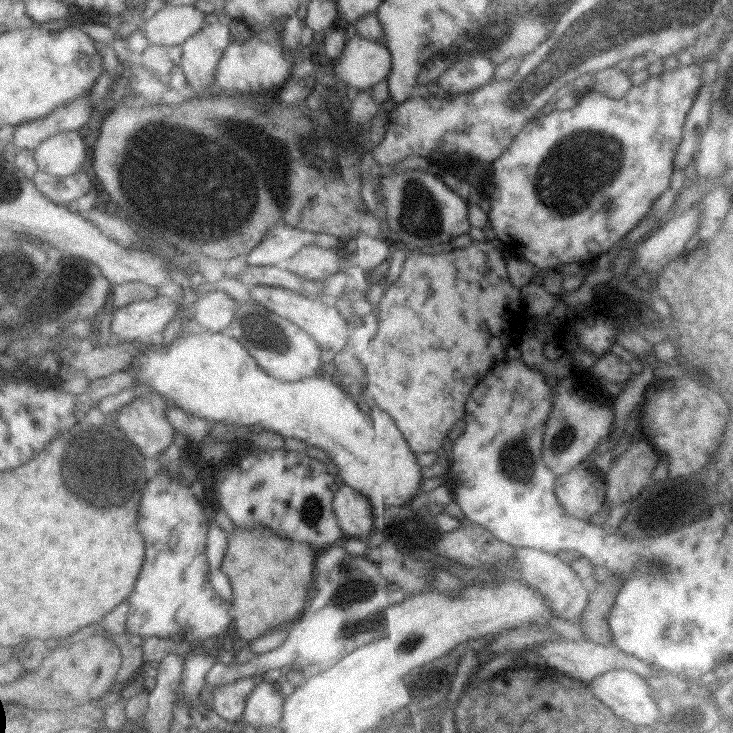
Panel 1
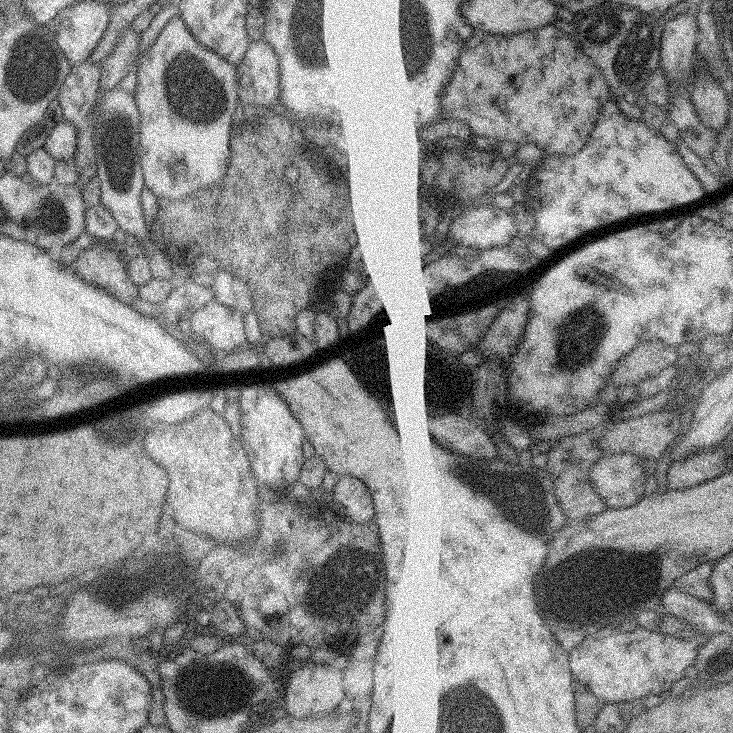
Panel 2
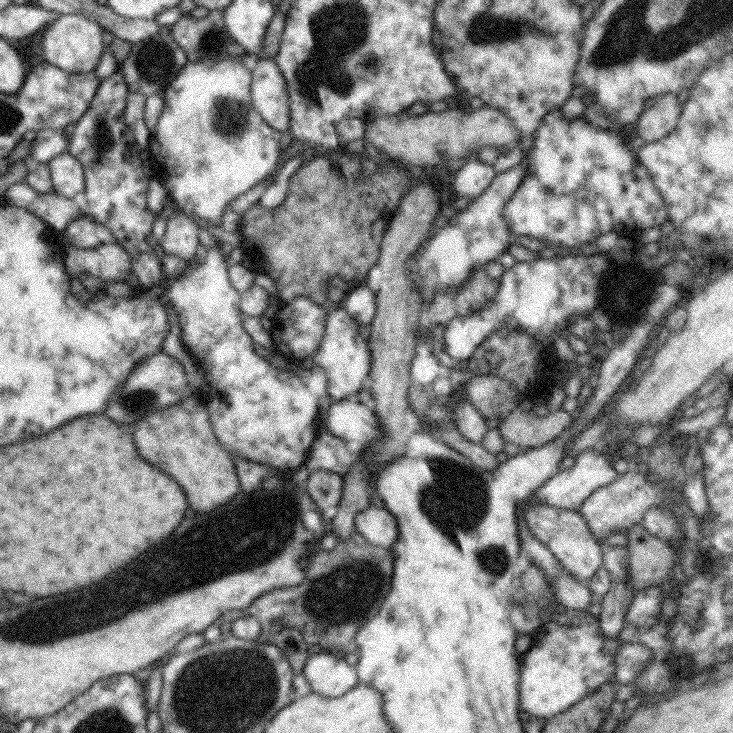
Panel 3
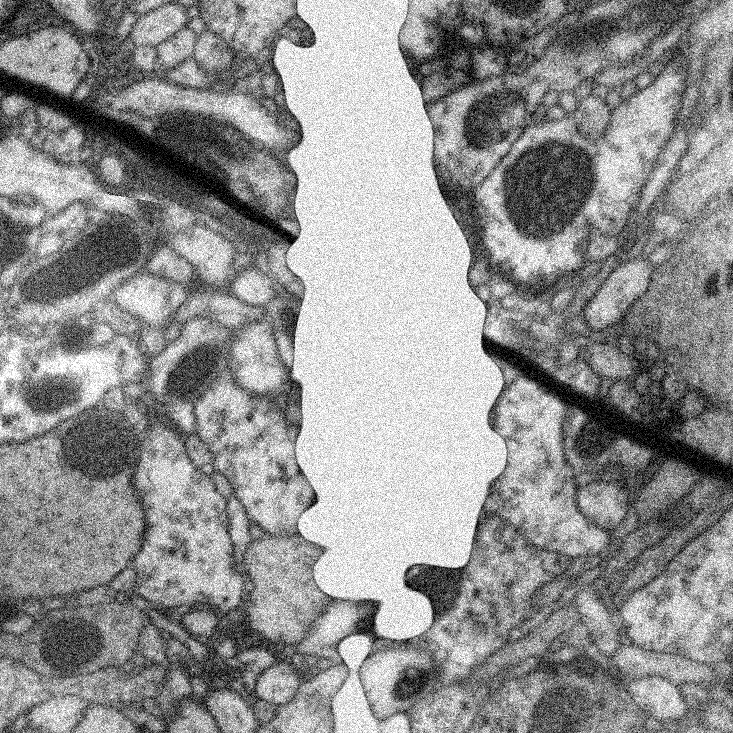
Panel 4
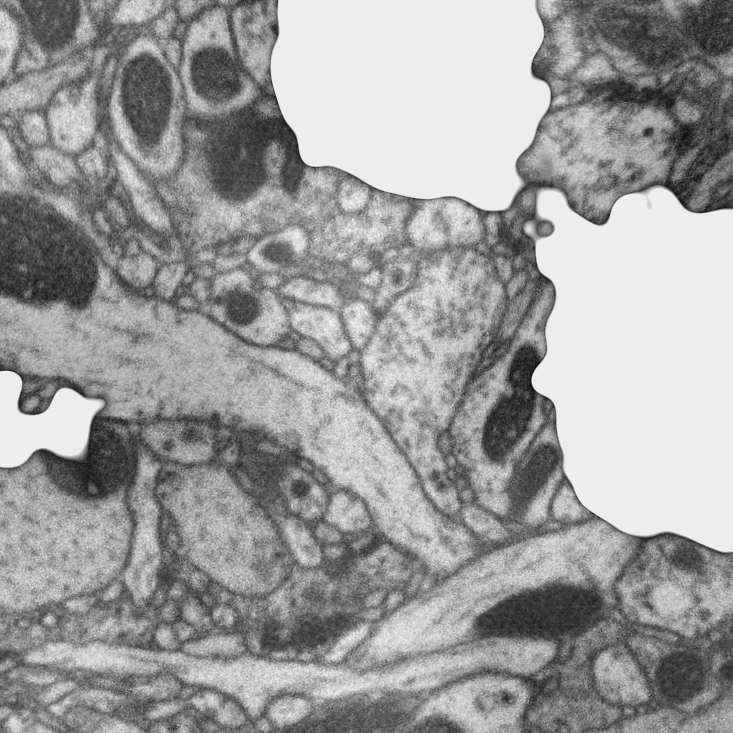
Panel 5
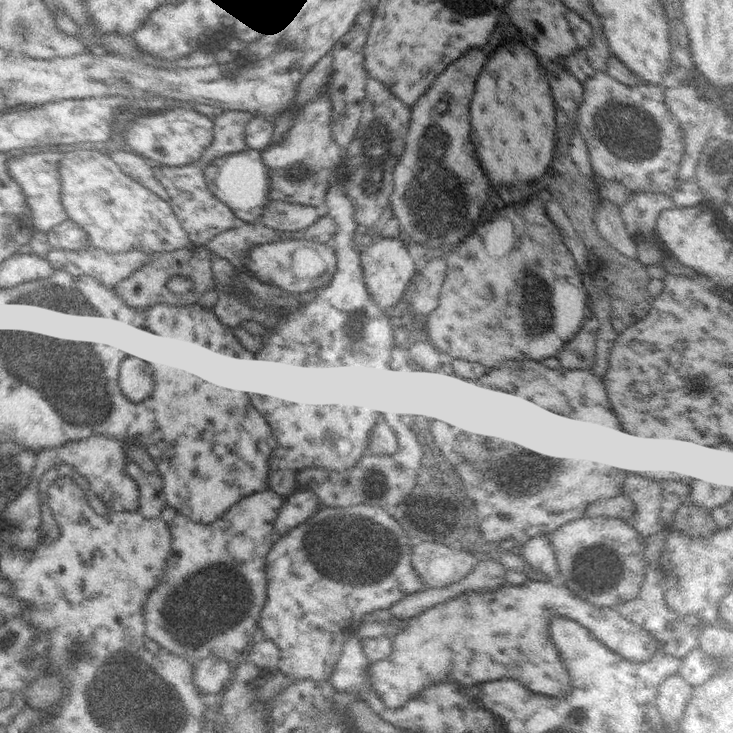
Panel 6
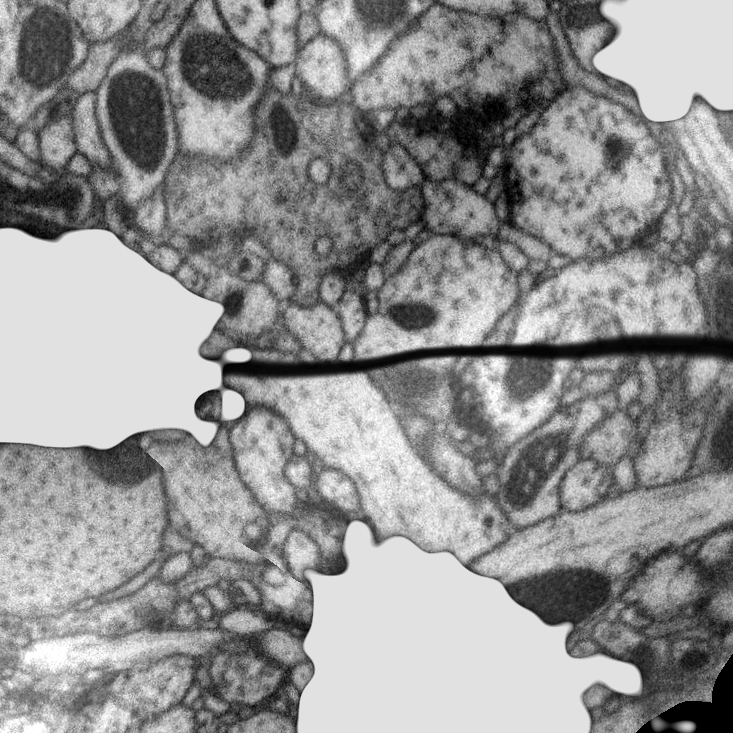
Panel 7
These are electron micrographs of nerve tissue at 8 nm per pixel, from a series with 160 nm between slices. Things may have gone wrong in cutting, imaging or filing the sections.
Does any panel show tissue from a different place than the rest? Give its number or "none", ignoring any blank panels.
6

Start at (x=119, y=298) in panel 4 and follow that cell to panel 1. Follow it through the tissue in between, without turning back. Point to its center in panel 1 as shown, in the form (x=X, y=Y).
(x=136, y=322)

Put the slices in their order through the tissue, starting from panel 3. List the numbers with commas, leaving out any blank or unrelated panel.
3, 2, 7, 5, 1, 4

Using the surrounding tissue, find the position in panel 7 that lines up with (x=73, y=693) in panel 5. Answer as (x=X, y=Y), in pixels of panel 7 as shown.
(x=100, y=689)

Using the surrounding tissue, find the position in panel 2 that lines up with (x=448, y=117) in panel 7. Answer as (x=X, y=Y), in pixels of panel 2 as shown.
(x=470, y=144)

